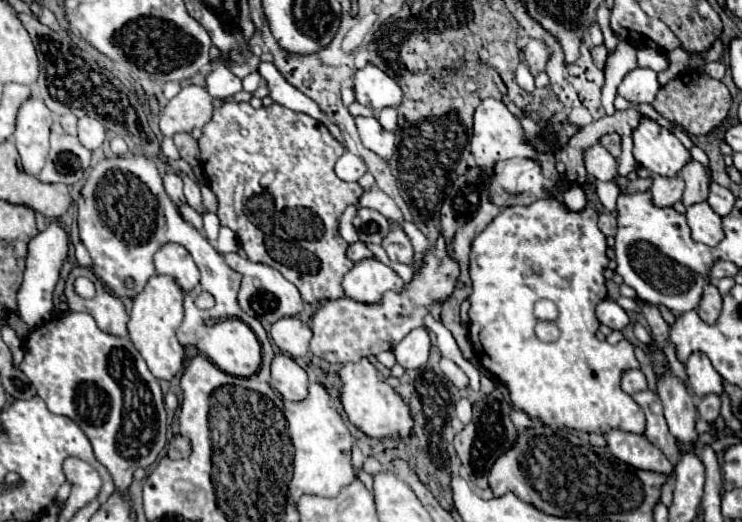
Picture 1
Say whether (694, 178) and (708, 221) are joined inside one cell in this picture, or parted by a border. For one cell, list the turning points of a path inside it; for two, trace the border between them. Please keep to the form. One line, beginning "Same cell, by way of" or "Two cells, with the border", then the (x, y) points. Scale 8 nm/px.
Two cells, with the border (686, 209), (690, 208), (691, 206), (694, 206), (695, 204), (699, 204), (699, 202), (707, 201)

